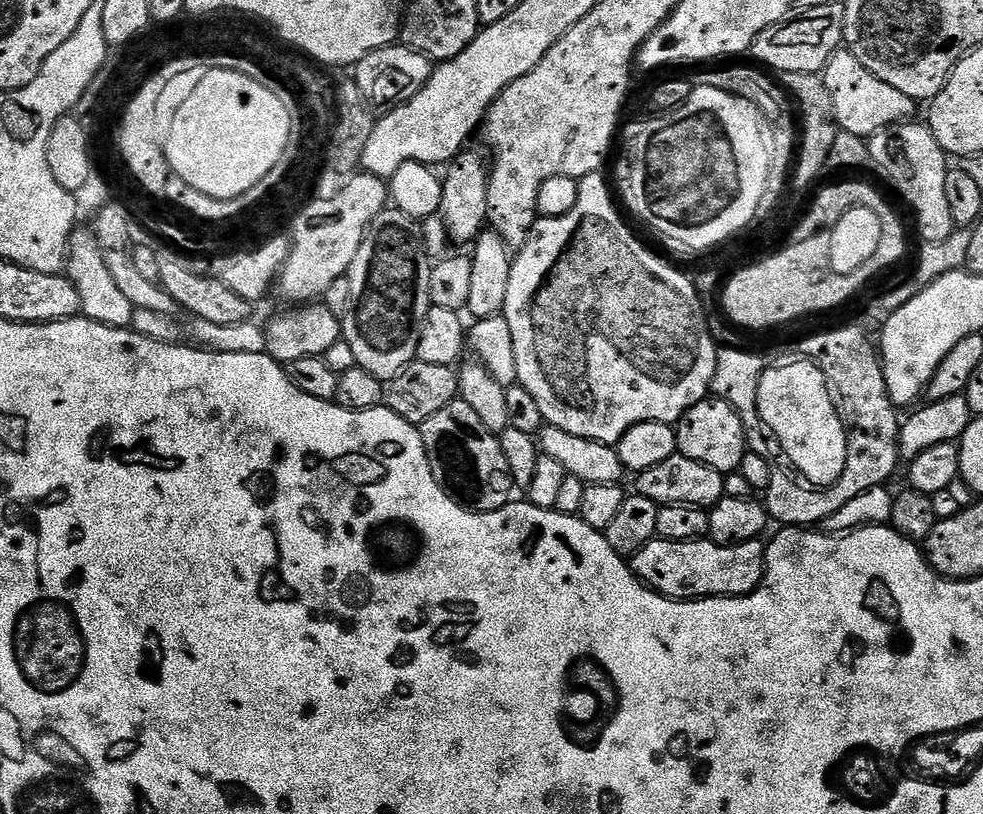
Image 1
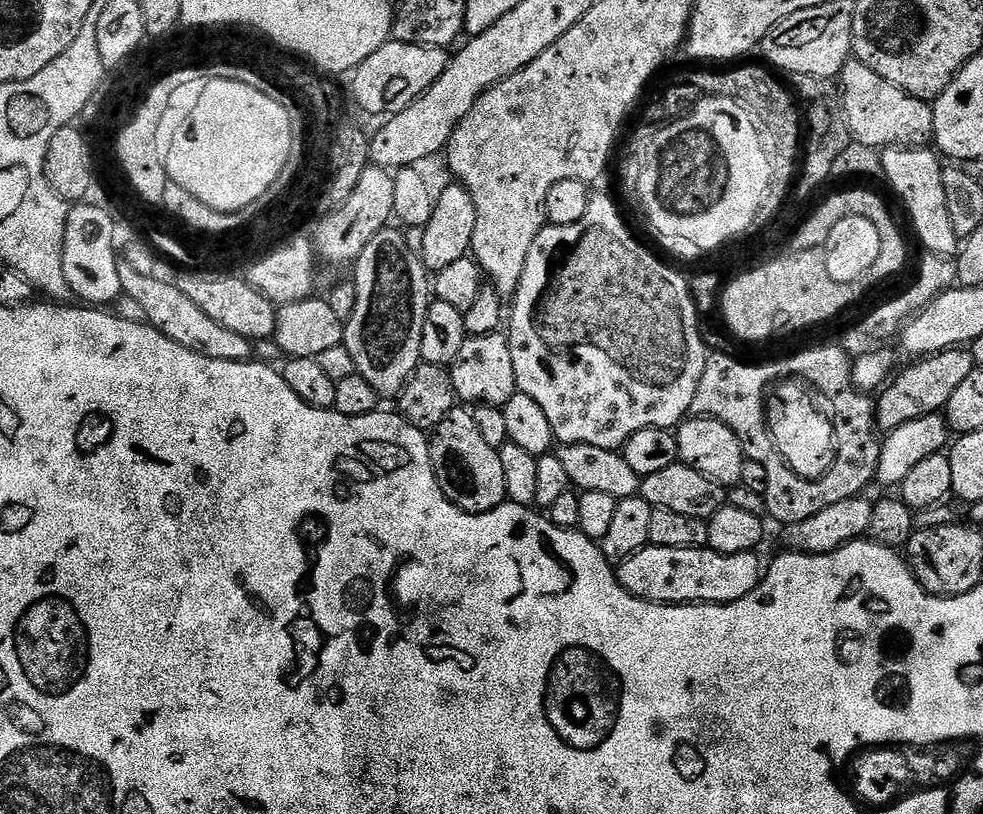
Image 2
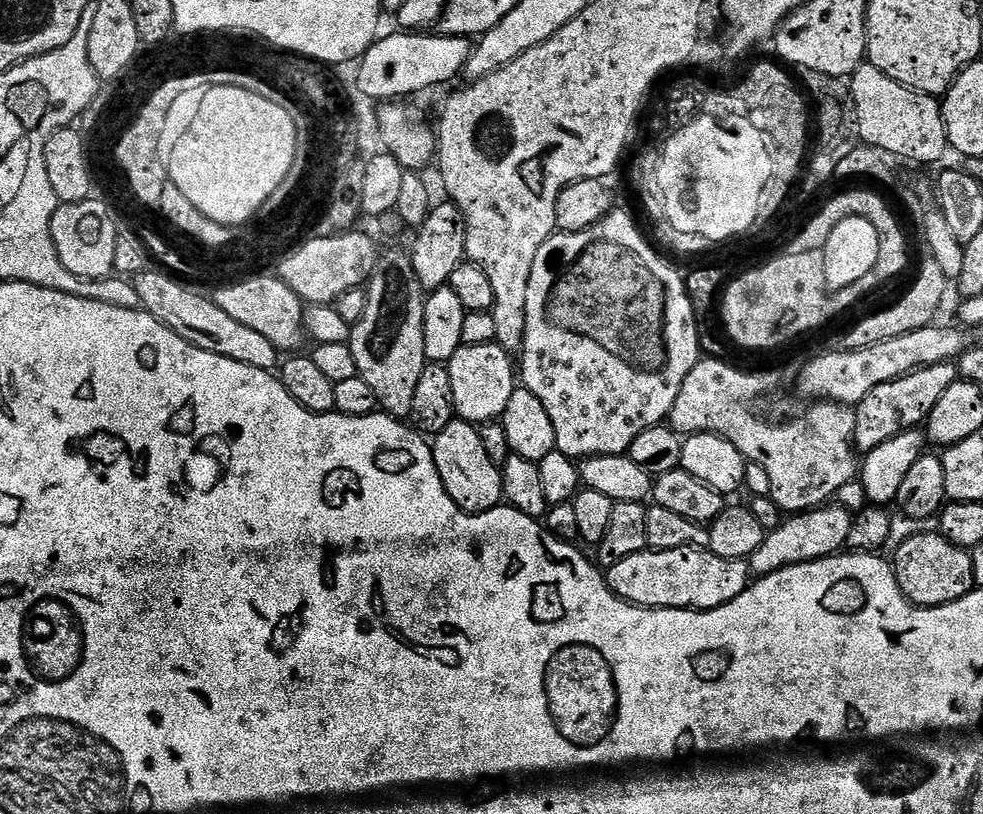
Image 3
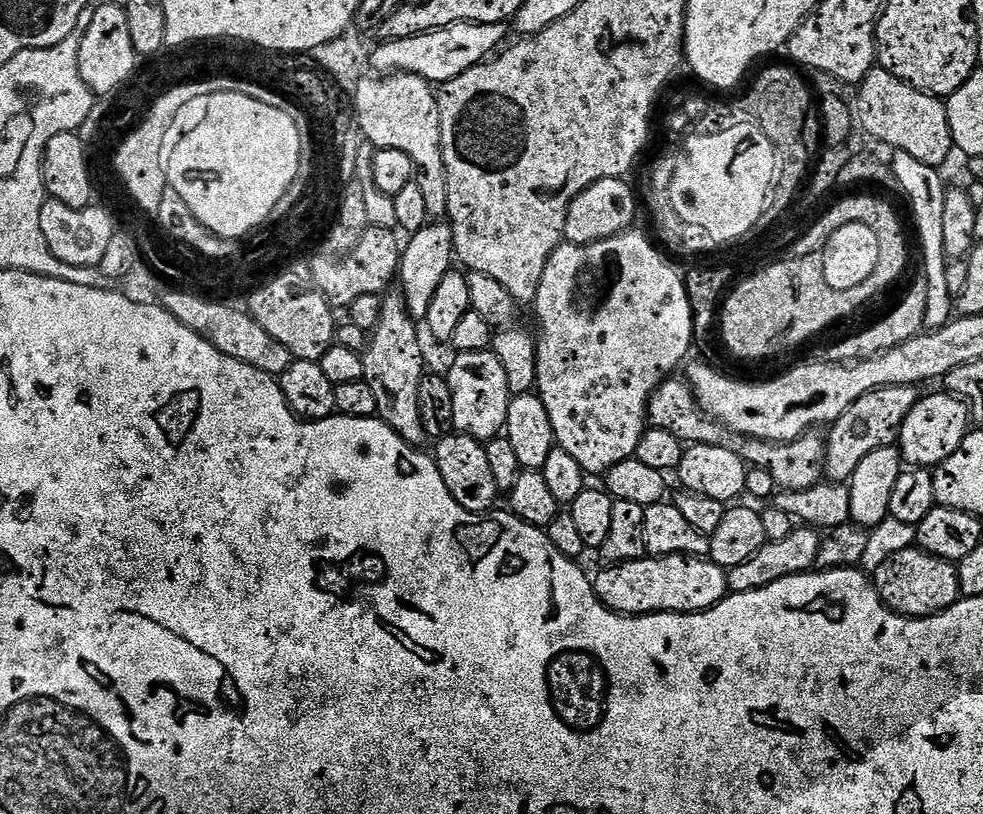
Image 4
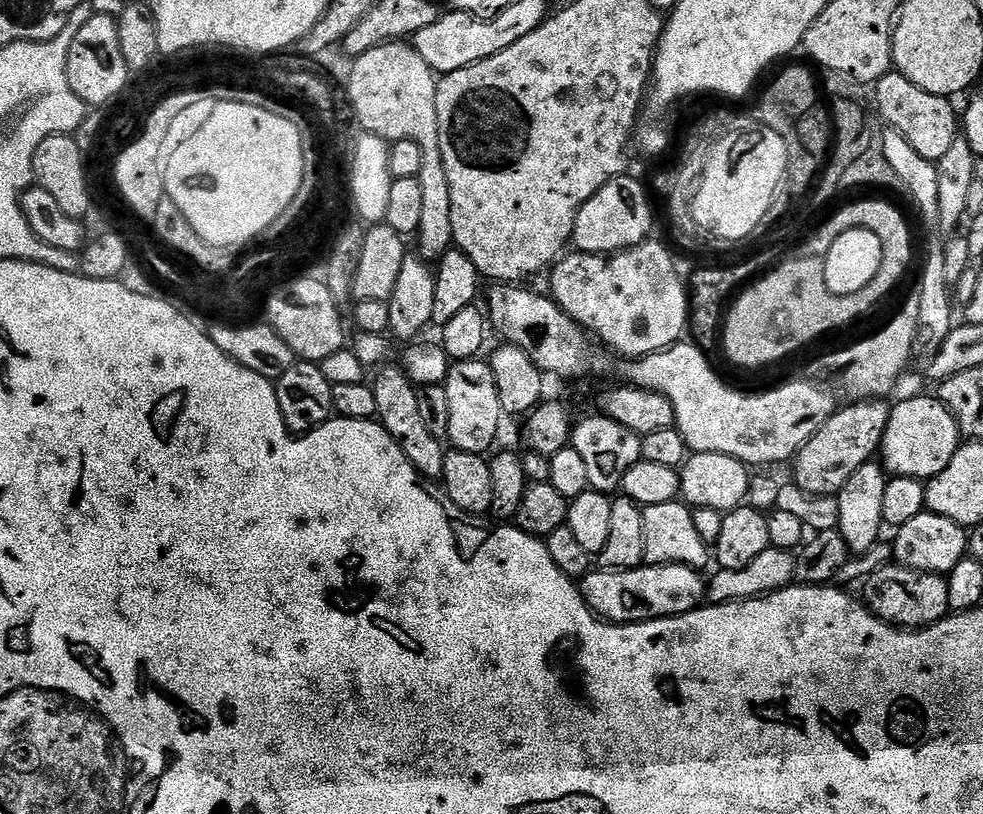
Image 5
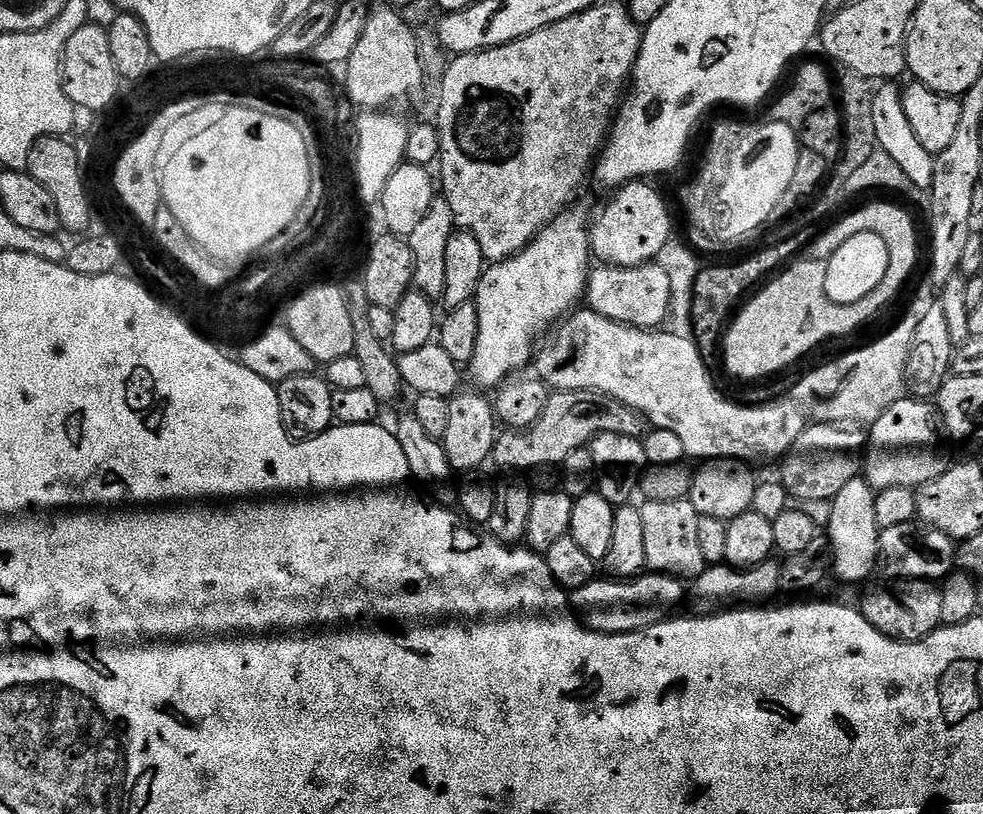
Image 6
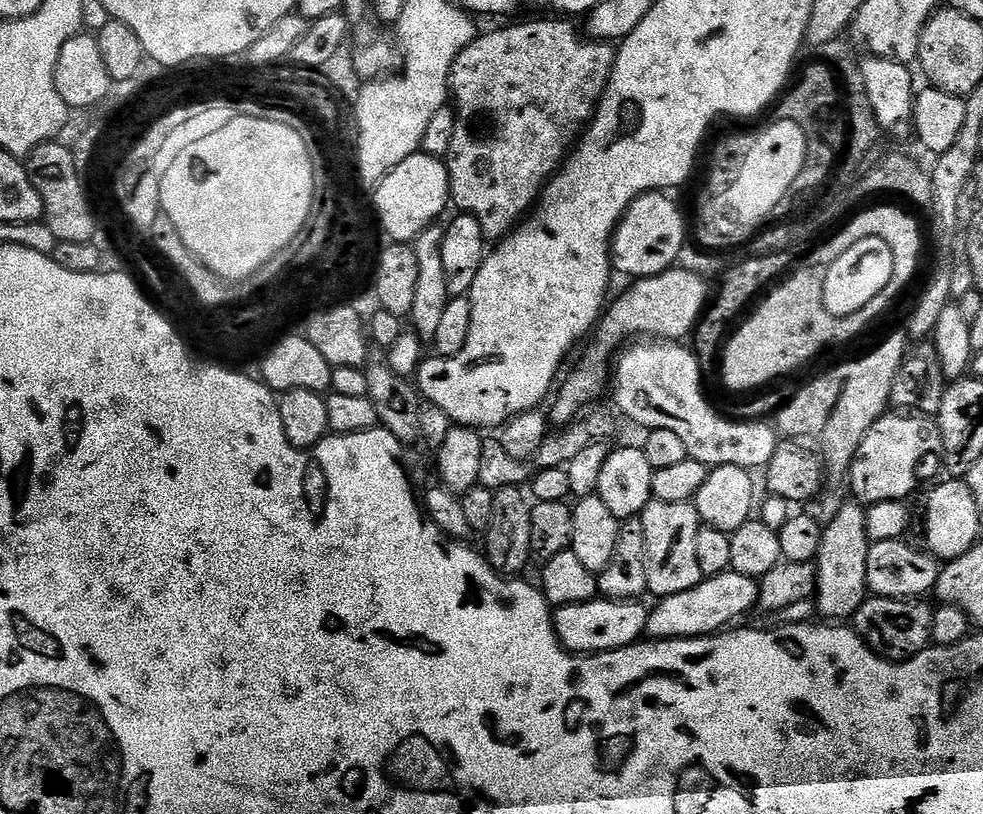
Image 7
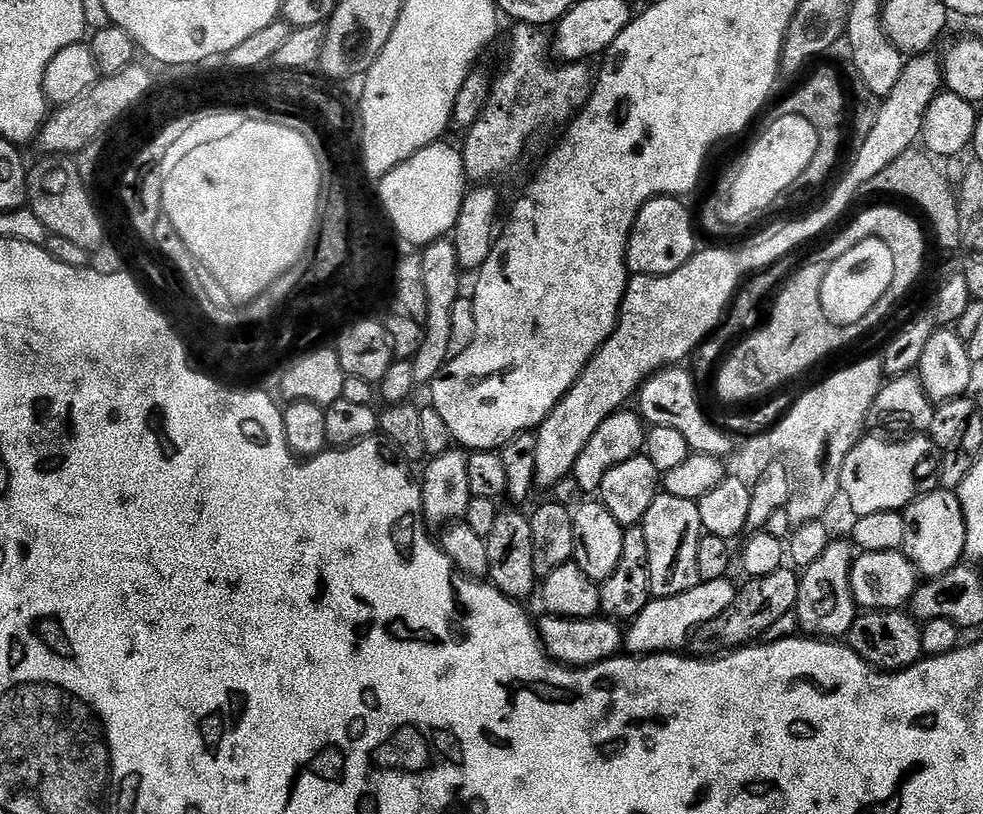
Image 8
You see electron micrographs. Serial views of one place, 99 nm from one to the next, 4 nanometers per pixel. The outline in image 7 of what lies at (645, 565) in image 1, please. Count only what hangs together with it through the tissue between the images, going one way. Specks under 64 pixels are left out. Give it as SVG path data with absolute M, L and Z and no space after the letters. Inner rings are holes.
M605 600L555 605L552 621L560 644L577 656L592 656L596 652L622 650L637 643L648 631L649 605L640 600Z

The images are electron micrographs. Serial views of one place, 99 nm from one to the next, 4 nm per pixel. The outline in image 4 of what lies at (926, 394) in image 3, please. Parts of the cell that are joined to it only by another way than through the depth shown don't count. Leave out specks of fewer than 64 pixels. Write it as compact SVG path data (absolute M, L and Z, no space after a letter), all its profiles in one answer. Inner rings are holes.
M915 387L906 388L879 388L866 393L858 402L854 402L843 412L835 424L827 429L824 476L833 485L843 485L851 481L854 470L874 450L891 447L898 439L902 422L906 414L913 409L919 400L919 393Z

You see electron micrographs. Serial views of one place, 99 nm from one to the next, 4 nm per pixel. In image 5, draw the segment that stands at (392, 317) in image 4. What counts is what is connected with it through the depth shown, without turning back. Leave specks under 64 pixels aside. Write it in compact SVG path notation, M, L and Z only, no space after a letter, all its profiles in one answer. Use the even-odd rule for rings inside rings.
M384 366L379 369L380 377L374 380L376 397L378 398L378 410L376 416L384 429L398 442L398 446L410 458L410 462L425 481L443 481L444 478L444 457L446 455L445 445L434 434L430 434L430 429L422 423L422 414L418 411L417 385L413 384L403 367Z

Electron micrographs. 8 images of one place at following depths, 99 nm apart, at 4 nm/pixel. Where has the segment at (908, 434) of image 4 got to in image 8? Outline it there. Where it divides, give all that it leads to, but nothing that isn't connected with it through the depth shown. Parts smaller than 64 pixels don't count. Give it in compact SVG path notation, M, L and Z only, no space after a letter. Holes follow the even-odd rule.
M865 434L846 454L840 471L840 496L856 511L857 517L887 512L903 513L916 499L916 471L928 455L933 455L934 445L927 435L912 434L909 440L887 440L884 436Z

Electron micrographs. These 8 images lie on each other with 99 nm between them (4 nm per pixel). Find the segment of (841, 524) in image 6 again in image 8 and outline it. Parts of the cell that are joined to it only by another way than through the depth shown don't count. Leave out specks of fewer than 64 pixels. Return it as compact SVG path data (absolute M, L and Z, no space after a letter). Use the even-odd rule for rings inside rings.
M833 539L818 562L803 569L800 576L798 602L794 620L800 623L799 631L812 638L844 638L854 626L858 609L850 586L850 570L854 559L853 545L847 539Z

